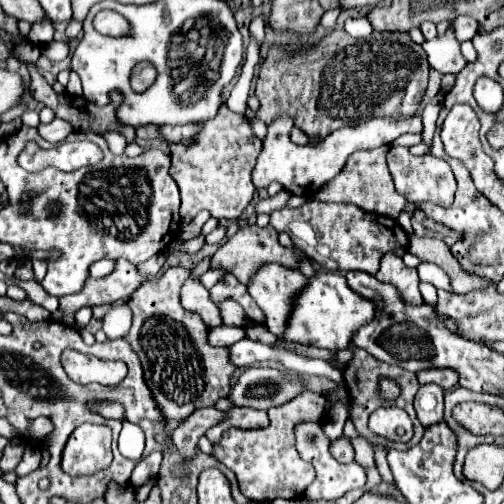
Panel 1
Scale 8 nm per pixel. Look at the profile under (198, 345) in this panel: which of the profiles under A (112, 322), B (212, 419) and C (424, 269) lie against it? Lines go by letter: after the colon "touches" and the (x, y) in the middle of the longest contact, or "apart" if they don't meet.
A: touches (130, 319)
B: touches (192, 413)
C: apart

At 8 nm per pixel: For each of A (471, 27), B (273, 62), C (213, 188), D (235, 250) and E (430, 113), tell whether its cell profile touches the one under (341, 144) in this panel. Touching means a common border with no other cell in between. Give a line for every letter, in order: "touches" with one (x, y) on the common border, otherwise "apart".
A: apart
B: touches (366, 120)
C: touches (254, 166)
D: apart
E: touches (421, 123)

